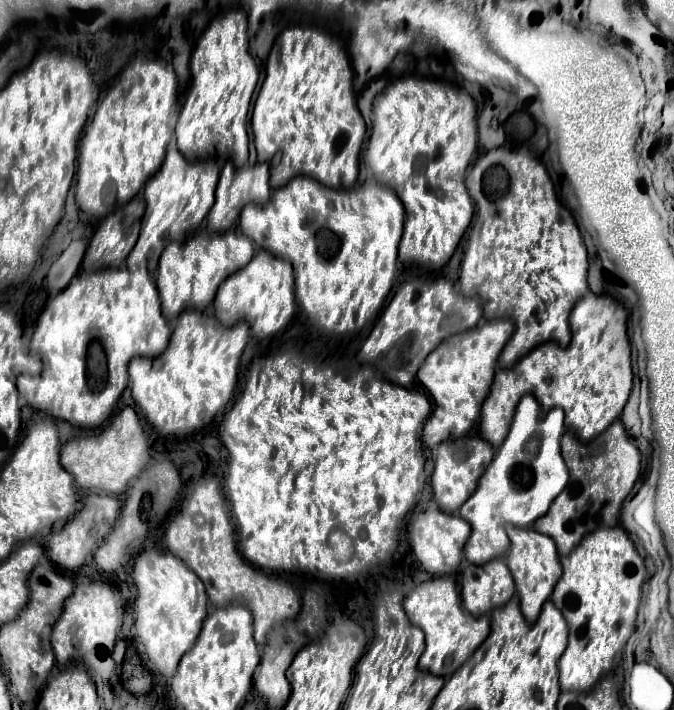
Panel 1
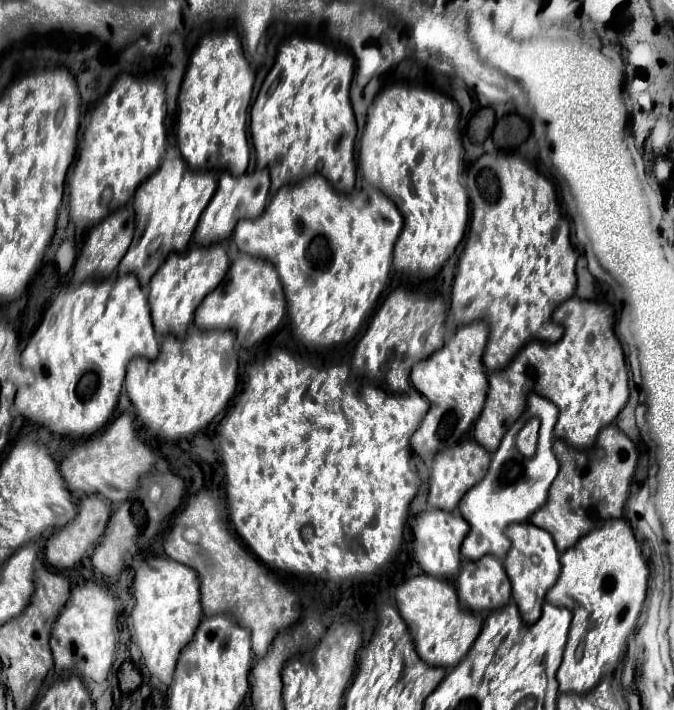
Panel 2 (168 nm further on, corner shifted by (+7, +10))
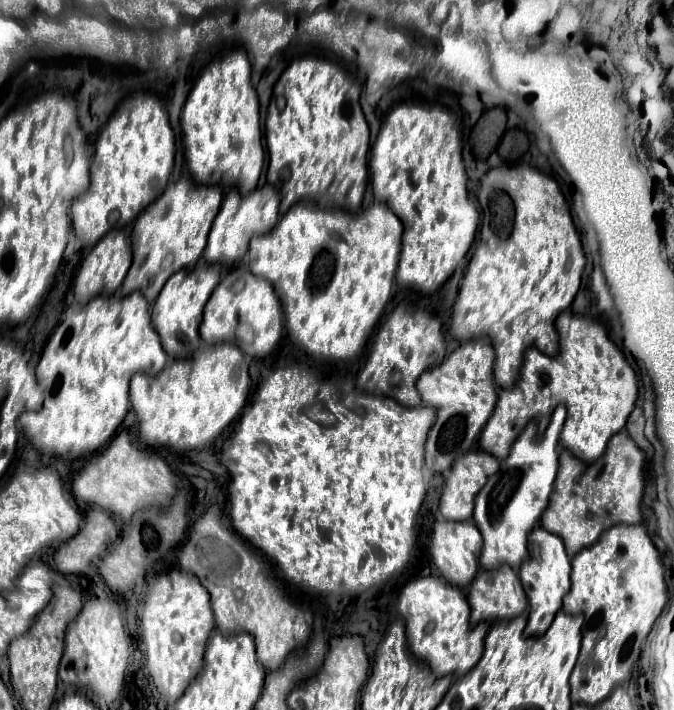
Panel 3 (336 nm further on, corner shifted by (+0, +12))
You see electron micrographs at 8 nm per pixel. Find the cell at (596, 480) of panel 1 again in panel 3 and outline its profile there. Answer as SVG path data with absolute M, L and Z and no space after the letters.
M626 430L618 432L618 436L610 440L610 448L606 448L606 456L602 456L598 464L582 464L582 460L574 458L570 452L560 450L558 476L550 496L550 504L540 522L548 532L558 534L564 540L570 558L580 550L592 546L614 524L642 522L642 464L644 454Z

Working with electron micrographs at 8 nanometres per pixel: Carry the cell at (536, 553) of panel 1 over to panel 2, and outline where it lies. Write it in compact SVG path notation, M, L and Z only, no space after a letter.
M531 522L507 526L507 538L511 538L511 550L507 552L503 564L505 564L507 576L511 580L511 586L513 586L513 600L519 606L523 622L535 624L541 616L541 606L545 602L545 594L559 576L559 570L561 570L559 552L553 544L551 534L547 534L547 530L541 530Z

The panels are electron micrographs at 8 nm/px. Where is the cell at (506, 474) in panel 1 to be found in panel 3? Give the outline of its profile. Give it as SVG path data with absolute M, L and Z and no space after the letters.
M558 406L550 418L550 426L538 436L536 424L528 428L514 442L506 460L500 462L500 472L494 474L482 492L476 496L474 522L484 538L482 568L496 570L504 564L518 570L528 560L528 534L538 526L542 512L548 506L552 484L558 470L558 436L566 418L566 408Z

